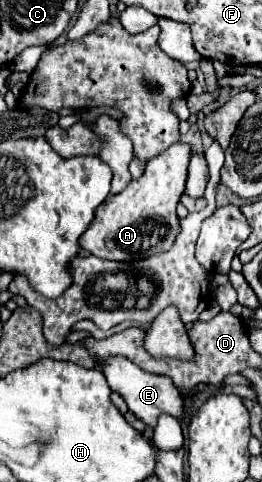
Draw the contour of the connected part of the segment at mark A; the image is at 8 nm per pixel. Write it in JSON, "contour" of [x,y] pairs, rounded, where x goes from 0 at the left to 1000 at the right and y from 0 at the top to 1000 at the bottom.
{"contour":[[[664,295],[634,315],[557,340],[550,361],[504,373],[458,402],[412,407],[366,436],[351,465],[305,490],[305,510],[397,539],[504,544],[641,523],[687,485],[687,452],[672,427],[710,390],[733,303]]]}

